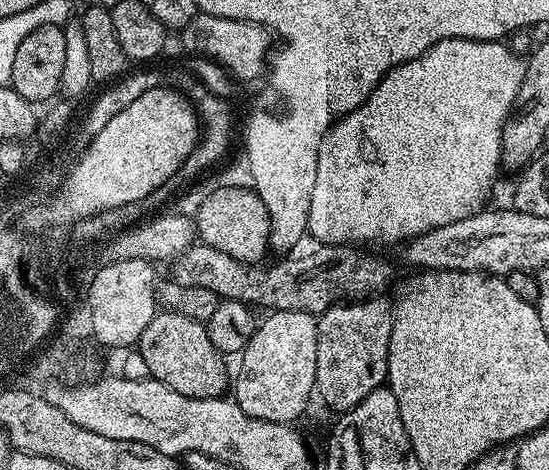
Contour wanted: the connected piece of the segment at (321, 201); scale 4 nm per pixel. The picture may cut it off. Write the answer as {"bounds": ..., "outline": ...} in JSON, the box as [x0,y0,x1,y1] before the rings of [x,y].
{"bounds":[307,38,525,244],"outline":[[[446,38],[433,44],[421,56],[400,66],[392,68],[377,84],[374,92],[361,105],[350,110],[336,120],[327,134],[319,142],[317,152],[317,184],[313,184],[313,200],[309,208],[307,228],[310,237],[316,238],[319,244],[367,244],[363,242],[399,242],[406,243],[407,239],[415,238],[418,234],[429,232],[438,226],[453,224],[457,220],[465,220],[471,214],[477,214],[484,209],[487,193],[495,182],[495,173],[500,173],[501,136],[503,126],[511,116],[515,97],[521,88],[521,80],[525,76],[525,62],[510,45],[502,41],[475,42],[471,38]]]}

